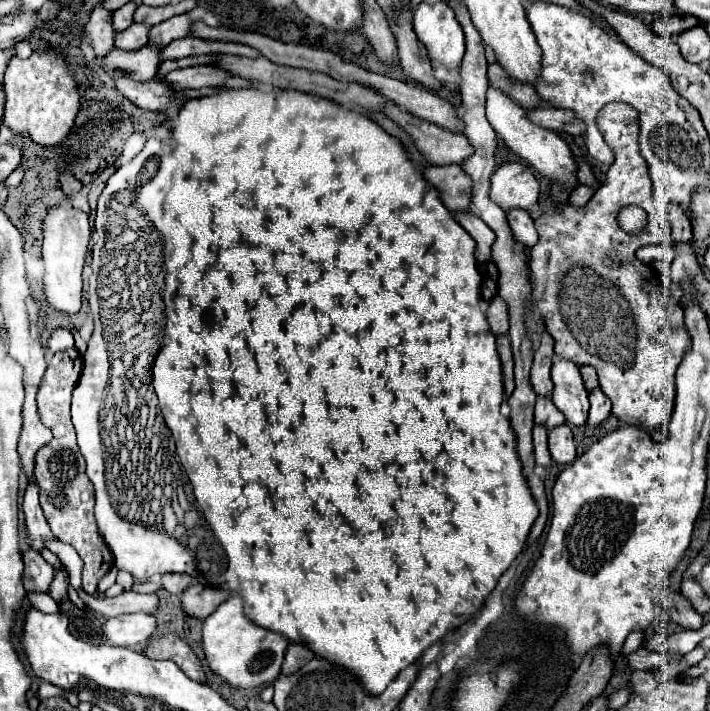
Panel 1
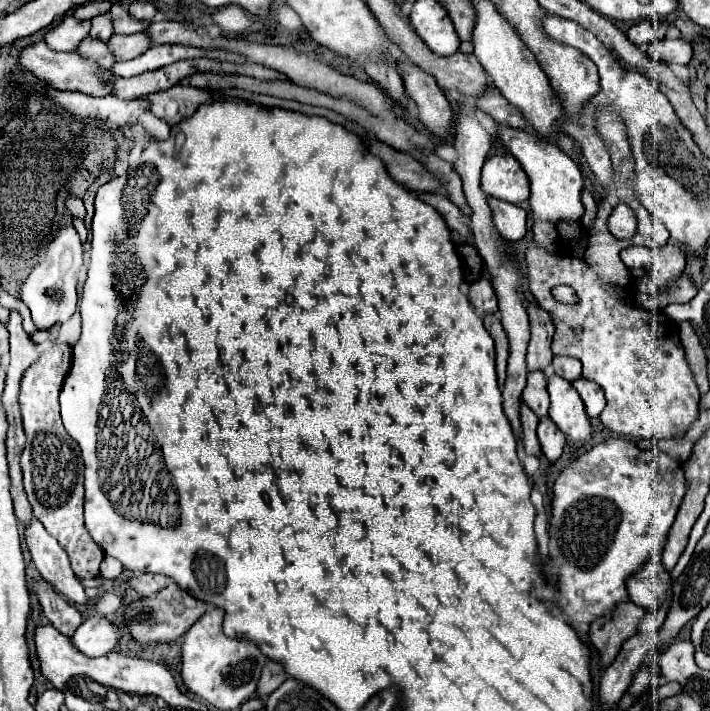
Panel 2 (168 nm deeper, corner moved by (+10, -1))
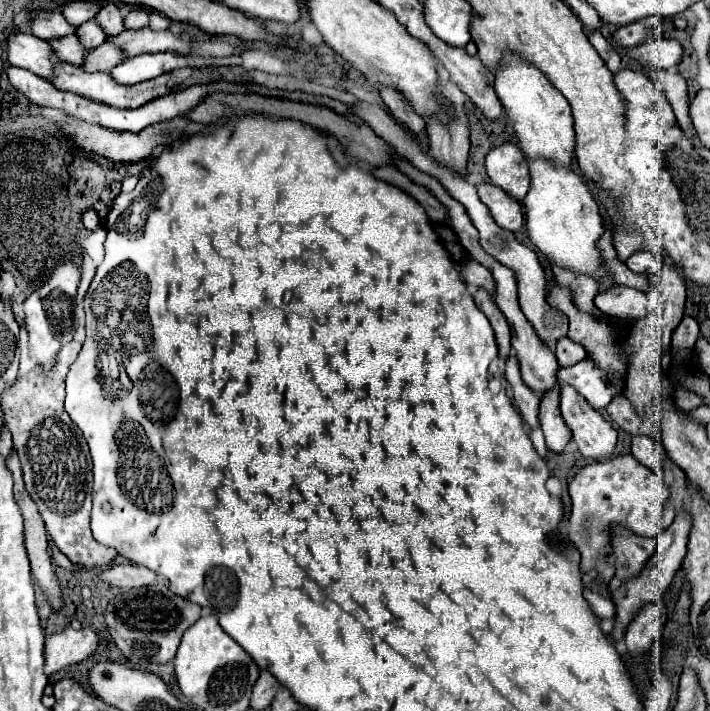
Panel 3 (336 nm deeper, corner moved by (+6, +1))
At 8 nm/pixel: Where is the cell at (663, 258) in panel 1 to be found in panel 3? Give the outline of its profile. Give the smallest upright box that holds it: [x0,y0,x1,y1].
[626,251,662,275]

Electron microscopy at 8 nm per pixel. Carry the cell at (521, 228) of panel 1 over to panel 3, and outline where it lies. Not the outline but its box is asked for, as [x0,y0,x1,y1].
[476,183,524,231]

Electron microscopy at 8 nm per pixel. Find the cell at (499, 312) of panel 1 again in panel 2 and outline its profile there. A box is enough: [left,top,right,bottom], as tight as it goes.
[470,277,498,313]

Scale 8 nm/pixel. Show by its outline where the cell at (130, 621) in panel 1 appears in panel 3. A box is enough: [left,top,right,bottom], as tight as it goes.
[44,627,100,677]

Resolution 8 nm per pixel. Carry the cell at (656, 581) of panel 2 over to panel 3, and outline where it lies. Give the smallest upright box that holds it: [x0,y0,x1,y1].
[612,527,656,581]

